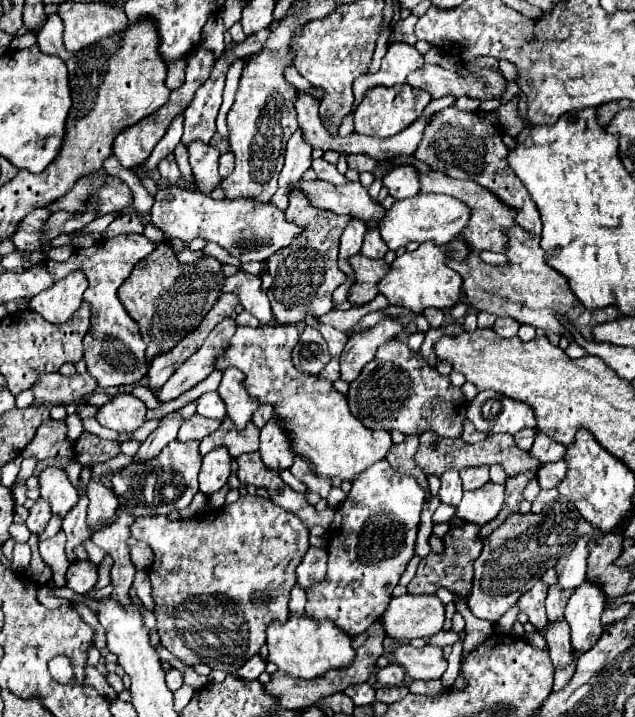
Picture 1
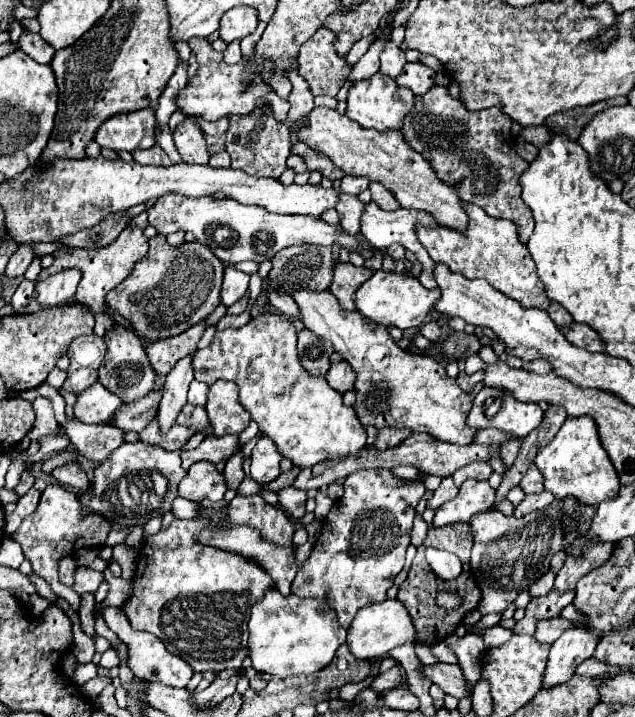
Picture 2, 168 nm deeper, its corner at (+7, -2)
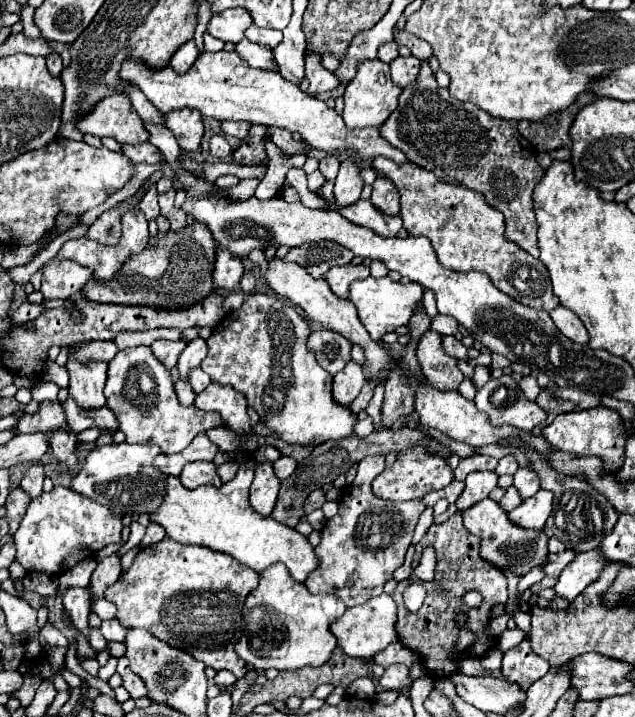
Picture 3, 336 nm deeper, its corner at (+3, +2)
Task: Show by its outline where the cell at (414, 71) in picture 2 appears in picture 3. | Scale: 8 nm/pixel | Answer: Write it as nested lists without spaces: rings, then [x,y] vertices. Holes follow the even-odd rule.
[[[410,55],[410,57],[396,57],[390,63],[392,81],[398,87],[408,87],[408,85],[416,83],[418,73],[420,73],[420,59],[416,59],[414,55]]]

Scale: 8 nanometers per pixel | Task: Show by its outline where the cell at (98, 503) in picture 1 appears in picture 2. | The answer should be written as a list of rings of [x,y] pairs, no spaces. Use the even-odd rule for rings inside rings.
[[[72,461],[72,463],[68,463],[68,465],[62,465],[62,467],[54,469],[54,471],[52,471],[52,477],[54,477],[56,481],[60,481],[62,485],[76,487],[80,493],[88,491],[88,487],[90,487],[90,481],[88,481],[86,473],[80,469],[80,465],[78,465],[76,461]]]

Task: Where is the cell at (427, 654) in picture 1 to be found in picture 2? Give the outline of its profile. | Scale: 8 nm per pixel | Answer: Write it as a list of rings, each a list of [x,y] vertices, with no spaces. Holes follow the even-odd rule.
[[[438,663],[434,667],[424,667],[426,677],[430,677],[444,693],[456,697],[458,701],[462,697],[470,697],[472,695],[472,687],[466,683],[464,673],[458,665],[446,665],[446,663]]]

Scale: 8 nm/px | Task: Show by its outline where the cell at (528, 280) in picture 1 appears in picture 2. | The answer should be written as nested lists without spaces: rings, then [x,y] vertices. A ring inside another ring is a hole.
[[[464,203],[464,211],[468,215],[468,227],[466,231],[452,231],[444,225],[436,227],[416,227],[416,235],[420,237],[420,243],[426,247],[428,255],[436,263],[446,263],[448,269],[454,273],[460,273],[468,279],[482,277],[486,279],[494,289],[502,291],[510,299],[518,301],[522,307],[536,307],[548,311],[552,321],[556,325],[570,325],[572,317],[560,303],[548,299],[544,285],[536,277],[534,259],[530,257],[526,245],[518,241],[518,227],[510,223],[508,219],[496,219],[486,215],[480,207],[472,203]]]

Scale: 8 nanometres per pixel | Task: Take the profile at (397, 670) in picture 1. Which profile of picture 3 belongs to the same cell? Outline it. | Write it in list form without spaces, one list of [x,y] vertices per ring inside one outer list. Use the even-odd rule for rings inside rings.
[[[390,665],[386,667],[384,675],[378,679],[378,685],[382,689],[390,691],[402,691],[408,685],[412,685],[412,679],[408,677],[408,667],[406,665]]]

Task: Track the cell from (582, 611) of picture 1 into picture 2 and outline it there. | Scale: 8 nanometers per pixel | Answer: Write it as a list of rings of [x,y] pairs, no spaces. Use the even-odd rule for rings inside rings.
[[[588,627],[566,631],[550,647],[542,689],[552,689],[556,685],[566,683],[574,675],[576,667],[594,655],[596,645],[598,639],[592,635],[592,631],[588,631]]]

